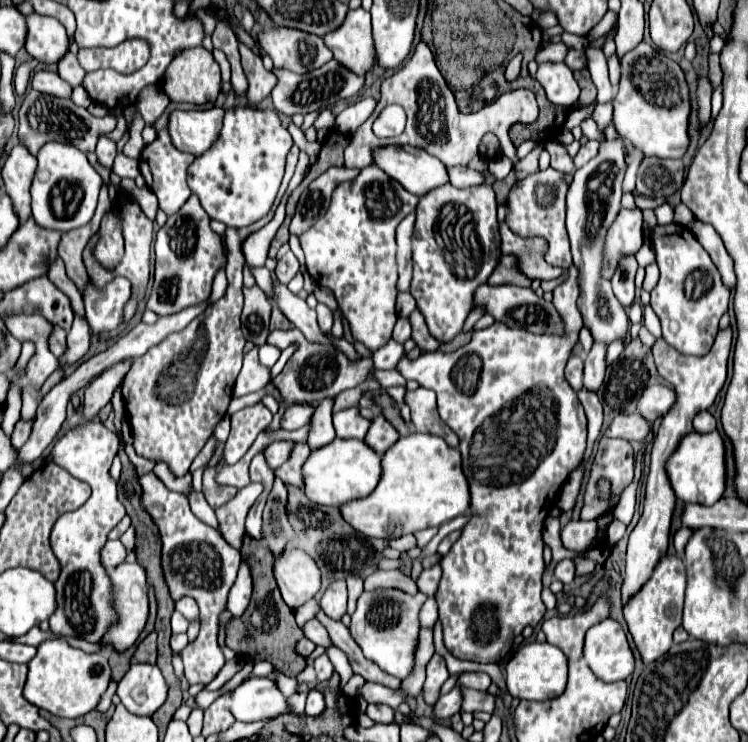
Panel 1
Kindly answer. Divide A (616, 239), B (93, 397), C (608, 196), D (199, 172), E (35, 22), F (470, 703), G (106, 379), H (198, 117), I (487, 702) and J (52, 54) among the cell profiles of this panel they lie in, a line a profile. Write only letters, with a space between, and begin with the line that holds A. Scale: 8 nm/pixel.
A
B G
C
D
E J
F I
H

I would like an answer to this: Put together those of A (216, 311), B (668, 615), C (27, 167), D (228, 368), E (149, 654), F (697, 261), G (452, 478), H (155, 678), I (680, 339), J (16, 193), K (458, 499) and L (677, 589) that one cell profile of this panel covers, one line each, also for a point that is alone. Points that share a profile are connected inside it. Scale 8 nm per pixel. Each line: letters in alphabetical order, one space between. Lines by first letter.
A D
B L
C J
E
F I
G K
H

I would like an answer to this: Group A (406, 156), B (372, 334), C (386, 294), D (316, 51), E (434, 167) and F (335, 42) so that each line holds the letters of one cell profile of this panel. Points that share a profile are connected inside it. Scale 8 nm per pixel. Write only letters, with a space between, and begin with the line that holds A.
A E
B C
D
F

